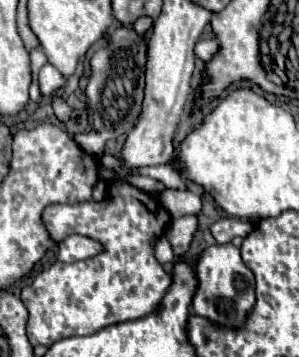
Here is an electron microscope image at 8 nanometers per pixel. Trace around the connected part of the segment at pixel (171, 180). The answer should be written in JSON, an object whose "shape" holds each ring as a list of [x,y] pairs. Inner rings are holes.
{"shape":[[[165,164],[165,166],[147,166],[147,168],[139,168],[139,170],[133,170],[133,174],[143,174],[143,176],[151,176],[151,178],[157,178],[161,180],[167,188],[173,188],[173,190],[185,190],[185,182],[183,178],[173,170],[173,166]]]}

